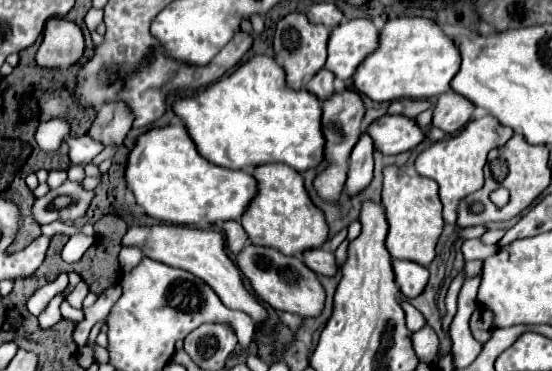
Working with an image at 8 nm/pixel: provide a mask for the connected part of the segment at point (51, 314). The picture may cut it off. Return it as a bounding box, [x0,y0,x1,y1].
[38,290,66,326]

